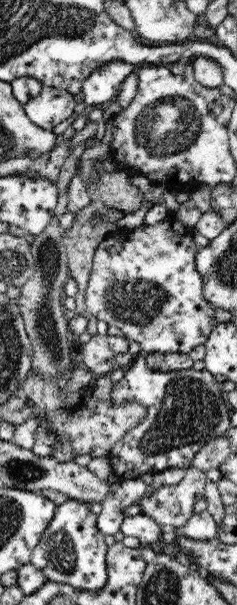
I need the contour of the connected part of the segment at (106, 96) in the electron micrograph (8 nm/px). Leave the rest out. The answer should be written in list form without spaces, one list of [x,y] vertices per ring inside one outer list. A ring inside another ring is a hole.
[[[115,61],[97,68],[83,83],[83,102],[86,105],[106,107],[117,100],[123,80],[134,71],[134,67],[123,61]]]

